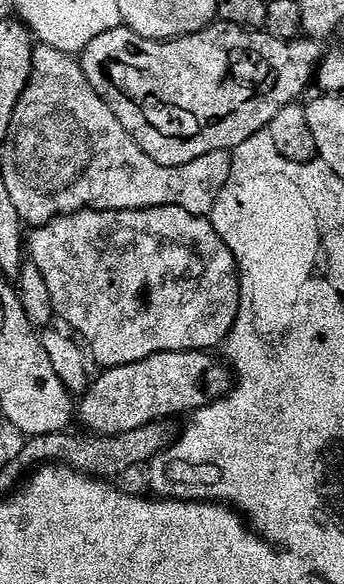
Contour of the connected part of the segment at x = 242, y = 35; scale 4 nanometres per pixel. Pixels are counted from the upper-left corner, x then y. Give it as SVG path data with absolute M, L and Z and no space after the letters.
M219 21L208 25L206 29L184 37L172 37L169 41L150 41L126 27L105 31L105 35L97 35L97 39L93 39L93 43L89 43L89 47L83 49L81 64L85 71L85 79L89 79L89 87L93 87L93 91L97 91L97 95L101 95L101 99L107 104L109 111L113 111L113 115L117 115L121 127L125 127L125 131L129 131L129 135L133 135L137 147L141 147L141 151L145 151L145 155L149 155L149 159L170 169L175 169L178 165L193 163L193 159L201 159L201 155L209 155L213 151L221 151L222 149L233 151L238 145L245 143L245 139L264 132L271 124L273 115L277 115L277 111L281 111L281 107L294 105L300 100L299 96L306 91L307 84L310 81L312 84L319 63L324 56L324 42L310 39L282 41L269 35L266 31L242 29L236 25Z

